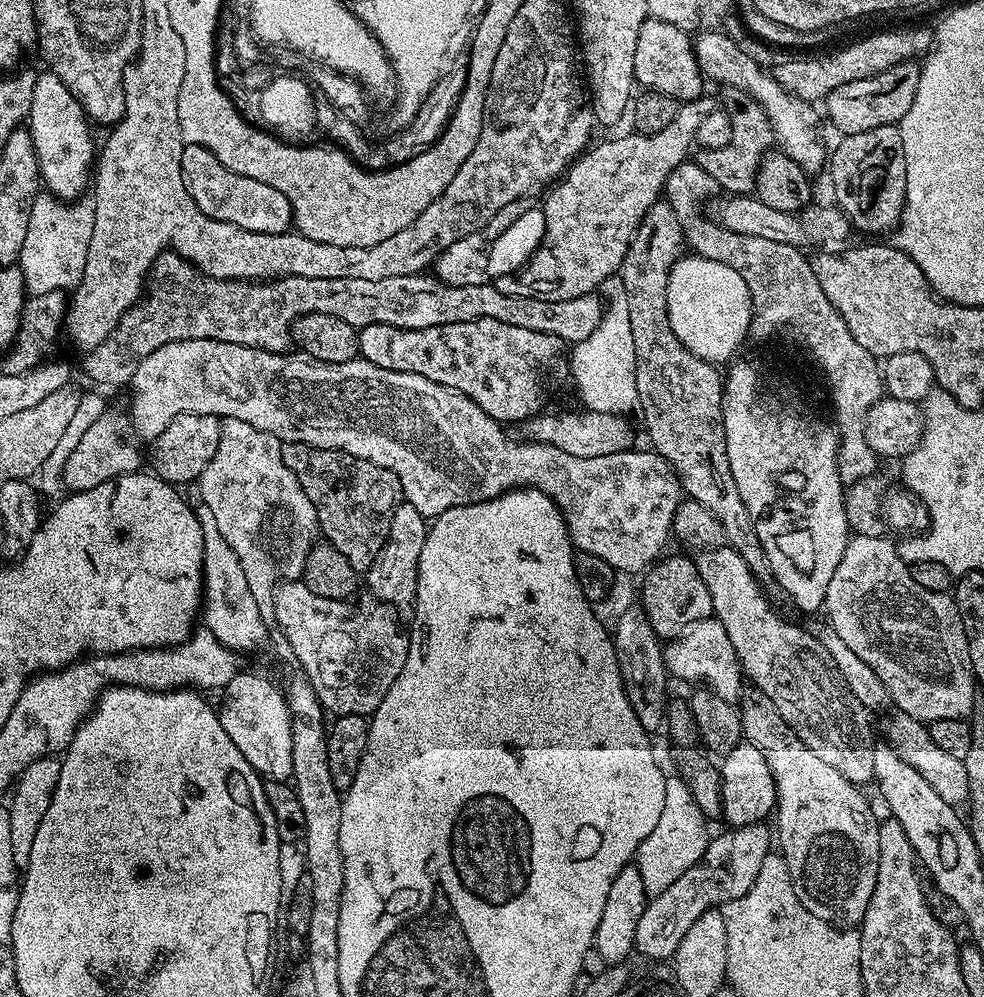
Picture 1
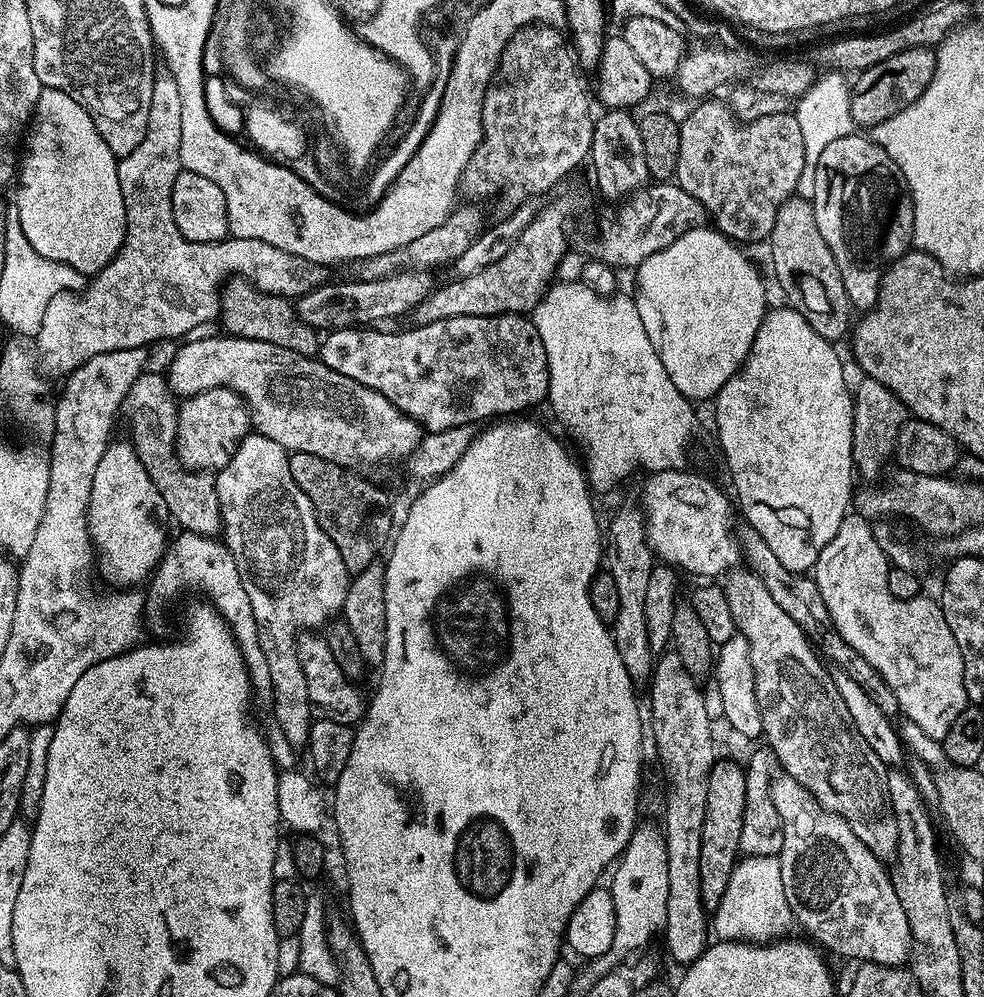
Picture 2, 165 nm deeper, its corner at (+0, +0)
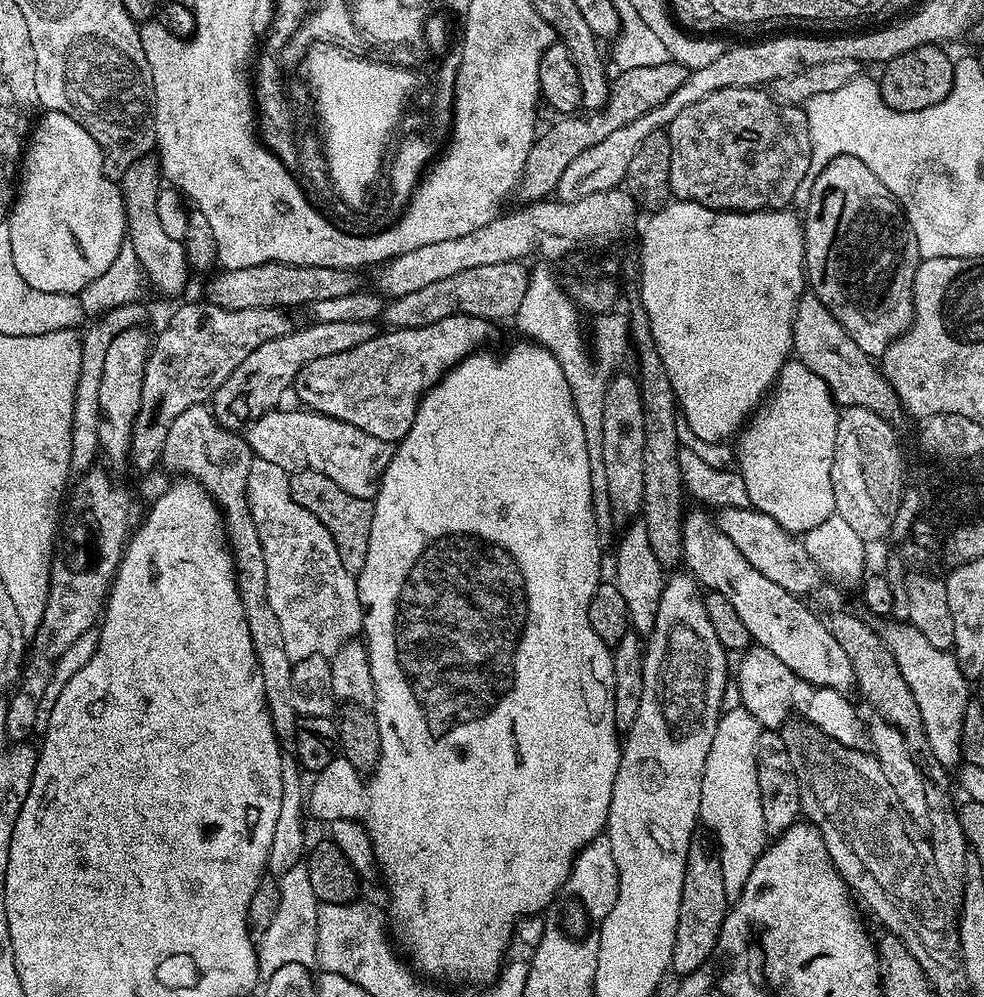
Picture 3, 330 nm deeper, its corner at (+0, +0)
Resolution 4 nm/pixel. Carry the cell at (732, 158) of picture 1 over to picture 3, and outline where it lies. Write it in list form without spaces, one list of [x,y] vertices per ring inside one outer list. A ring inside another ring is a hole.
[[[763,87],[727,88],[706,94],[694,106],[686,106],[666,131],[670,138],[671,195],[676,200],[689,200],[719,212],[784,210],[809,179],[812,143],[807,111],[795,104],[780,104]]]

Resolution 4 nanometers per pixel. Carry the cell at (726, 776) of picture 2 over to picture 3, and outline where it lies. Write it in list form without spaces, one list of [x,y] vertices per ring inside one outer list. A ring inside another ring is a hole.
[[[701,838],[693,839],[688,851],[686,862],[686,878],[682,882],[682,902],[678,910],[678,930],[674,934],[674,950],[672,951],[671,971],[677,972],[677,977],[689,976],[698,970],[712,956],[714,946],[718,942],[718,934],[722,930],[722,922],[728,916],[730,897],[726,894],[726,886],[722,883],[722,866],[719,855],[714,851],[713,845]]]

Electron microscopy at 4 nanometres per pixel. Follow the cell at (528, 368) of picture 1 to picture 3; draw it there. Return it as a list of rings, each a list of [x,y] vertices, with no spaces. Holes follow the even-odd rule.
[[[452,316],[442,318],[433,325],[422,325],[420,328],[397,328],[381,331],[370,342],[354,346],[343,354],[330,354],[327,358],[314,358],[296,376],[294,393],[301,400],[305,409],[320,412],[335,420],[358,426],[374,438],[382,438],[386,443],[395,445],[406,438],[410,426],[414,426],[416,405],[424,393],[430,391],[444,375],[458,362],[462,362],[473,352],[483,349],[492,336],[493,321],[482,317]]]

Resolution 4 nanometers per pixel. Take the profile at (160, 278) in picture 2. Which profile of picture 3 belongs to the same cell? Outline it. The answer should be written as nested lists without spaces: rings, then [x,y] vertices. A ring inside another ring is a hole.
[[[145,158],[125,170],[118,184],[124,196],[124,216],[128,219],[127,239],[142,266],[147,283],[164,296],[176,296],[188,284],[190,265],[181,241],[171,240],[163,232],[158,219],[158,194],[162,187],[162,173],[155,159]]]

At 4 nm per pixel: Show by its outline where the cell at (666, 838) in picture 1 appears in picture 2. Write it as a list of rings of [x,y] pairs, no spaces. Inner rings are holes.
[[[637,827],[632,833],[632,841],[626,845],[620,859],[611,869],[612,884],[610,891],[613,898],[613,942],[605,956],[595,957],[591,961],[593,977],[604,976],[618,964],[625,963],[633,955],[635,948],[644,948],[652,940],[652,935],[659,933],[666,918],[666,894],[670,892],[670,866],[666,858],[666,842],[663,831],[659,827]]]

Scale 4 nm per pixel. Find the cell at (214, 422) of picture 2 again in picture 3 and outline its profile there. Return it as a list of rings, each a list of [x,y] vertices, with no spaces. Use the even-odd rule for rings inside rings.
[[[371,320],[366,322],[308,322],[305,328],[293,327],[290,334],[282,334],[282,338],[270,338],[270,342],[258,346],[254,354],[249,354],[218,386],[218,390],[210,401],[212,415],[223,428],[231,432],[240,432],[248,425],[273,411],[276,404],[284,396],[284,391],[291,389],[296,382],[297,374],[314,358],[327,358],[330,354],[343,354],[346,350],[354,350],[354,346],[362,346],[362,342],[370,342],[370,338],[378,335],[377,325]]]

